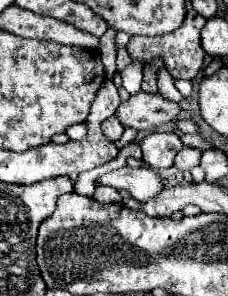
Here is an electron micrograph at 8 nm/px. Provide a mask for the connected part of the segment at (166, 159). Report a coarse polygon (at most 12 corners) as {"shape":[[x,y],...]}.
{"shape":[[159,131],[141,141],[143,161],[167,169],[183,143],[177,133]]}

